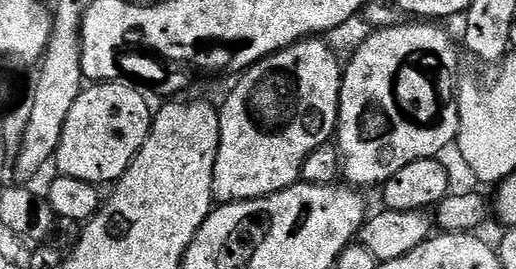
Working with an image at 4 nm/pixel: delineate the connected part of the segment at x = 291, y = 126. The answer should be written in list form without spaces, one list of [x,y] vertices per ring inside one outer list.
[[[301,40],[239,75],[240,83],[228,94],[220,116],[220,147],[214,164],[212,197],[217,203],[247,202],[277,194],[300,181],[302,164],[314,148],[333,141],[340,120],[342,62],[324,40]]]

